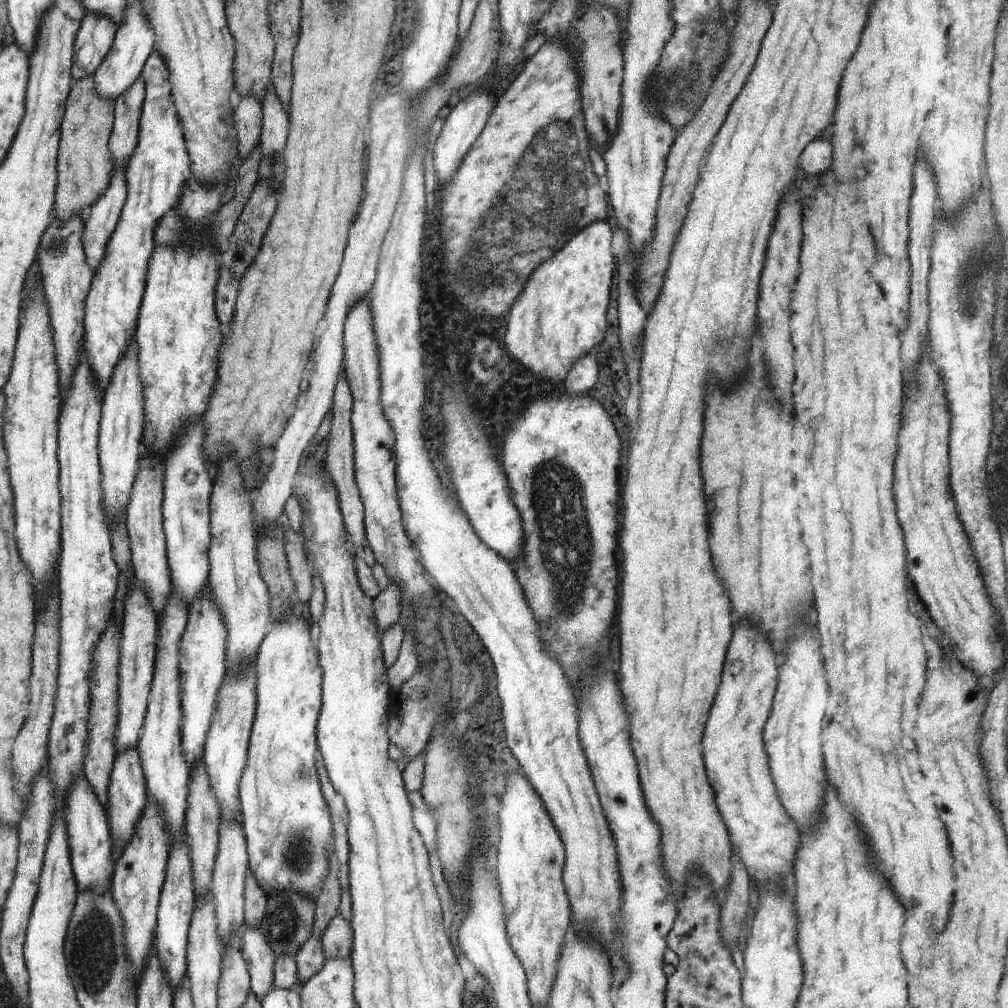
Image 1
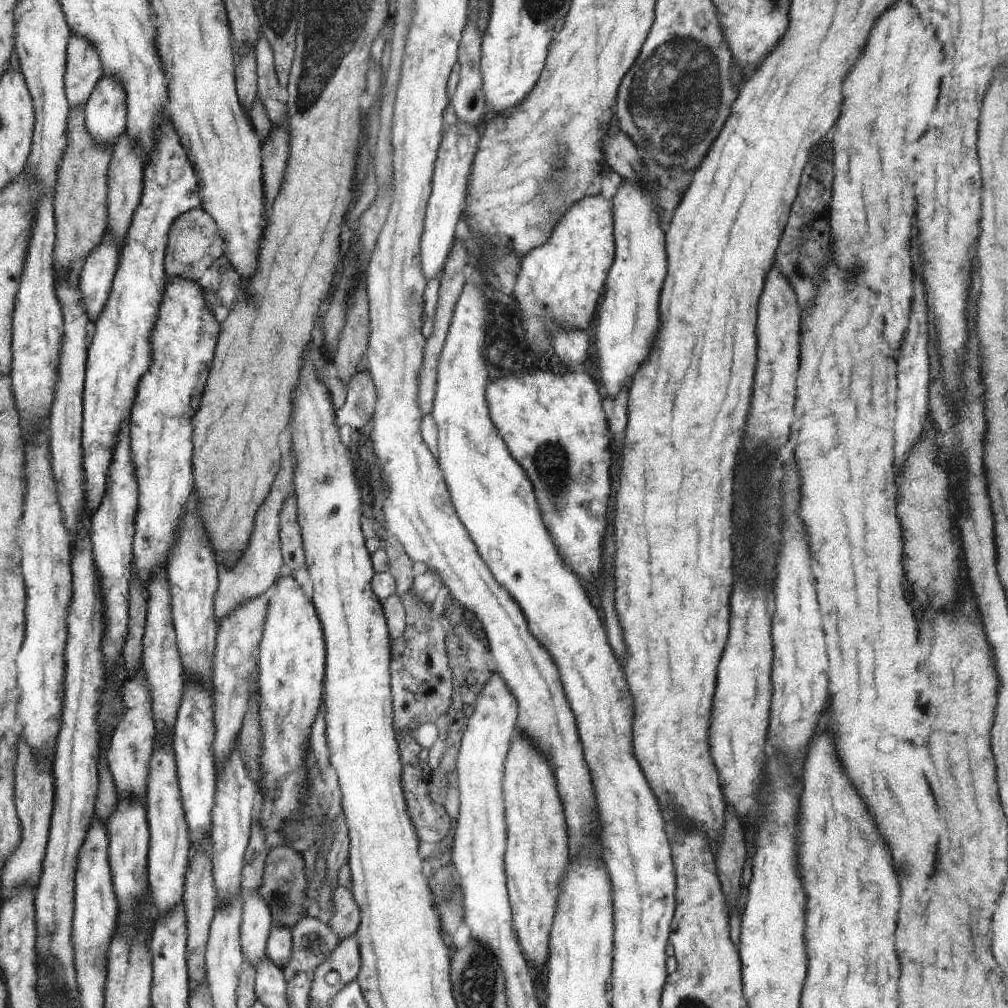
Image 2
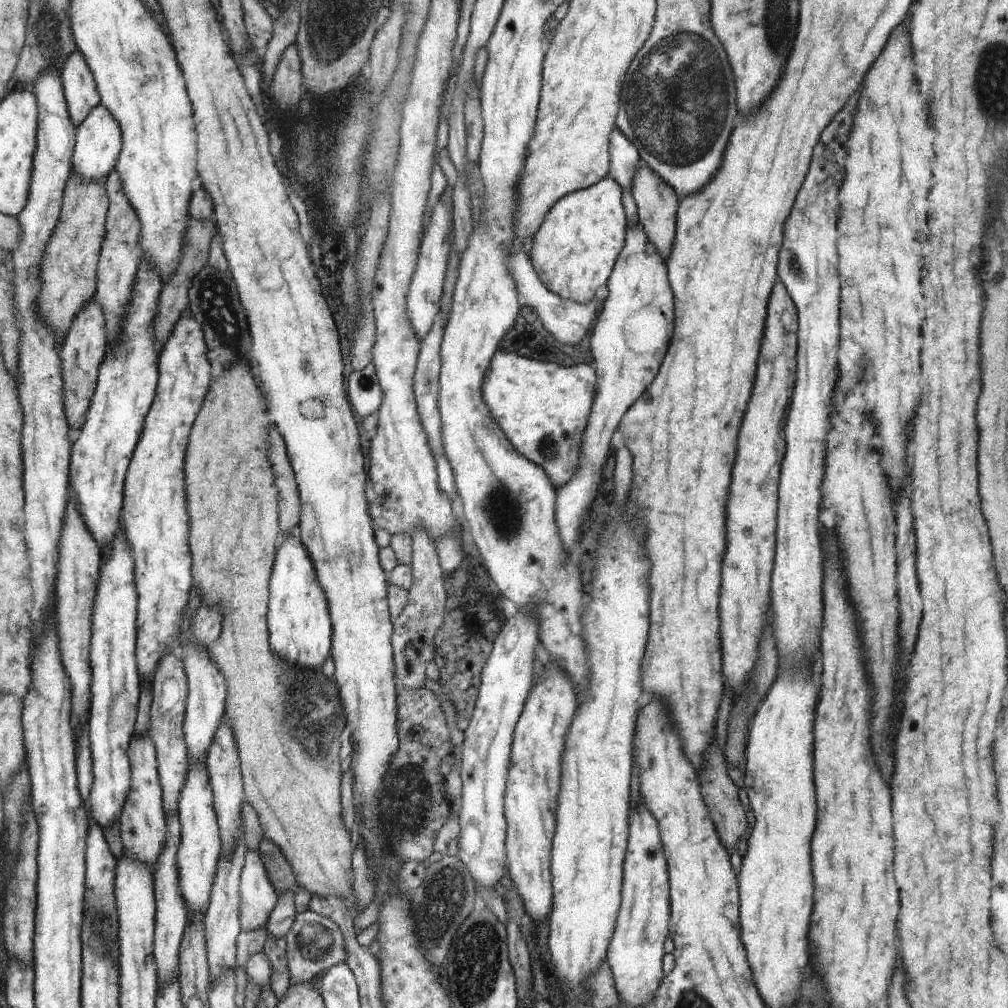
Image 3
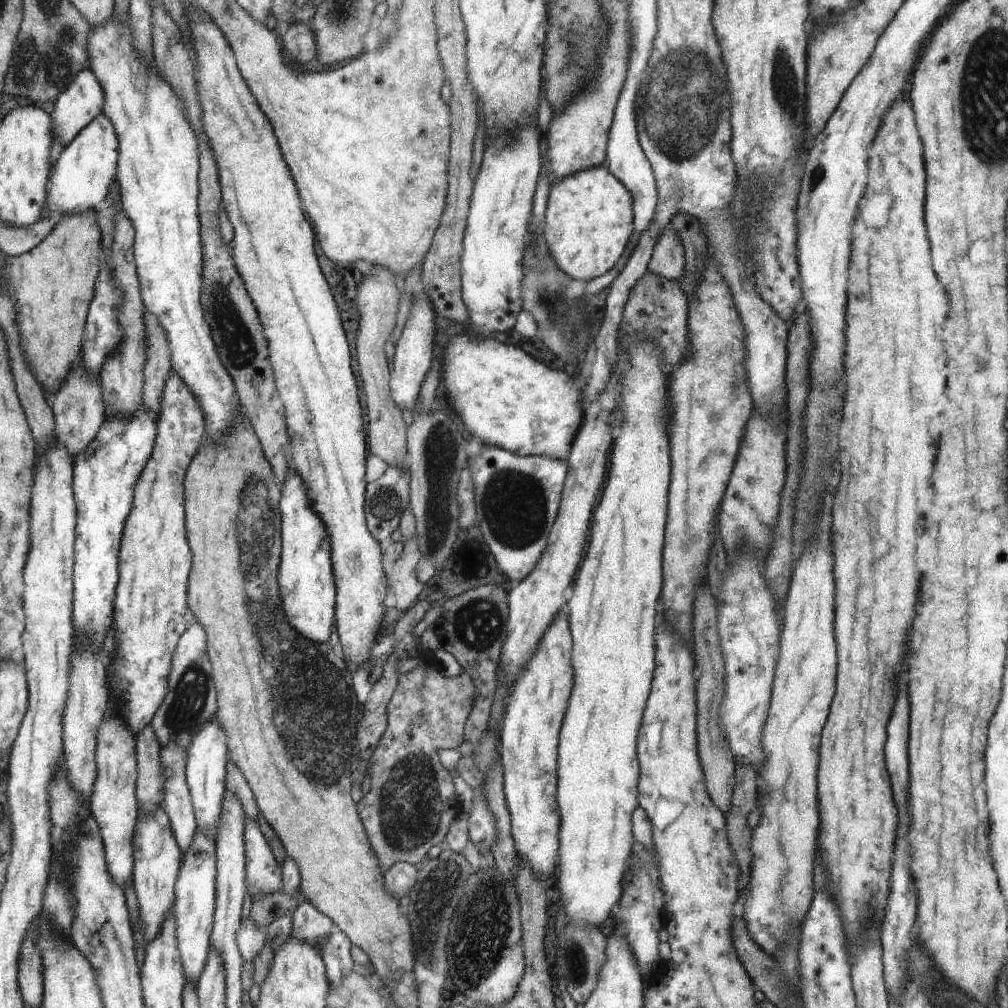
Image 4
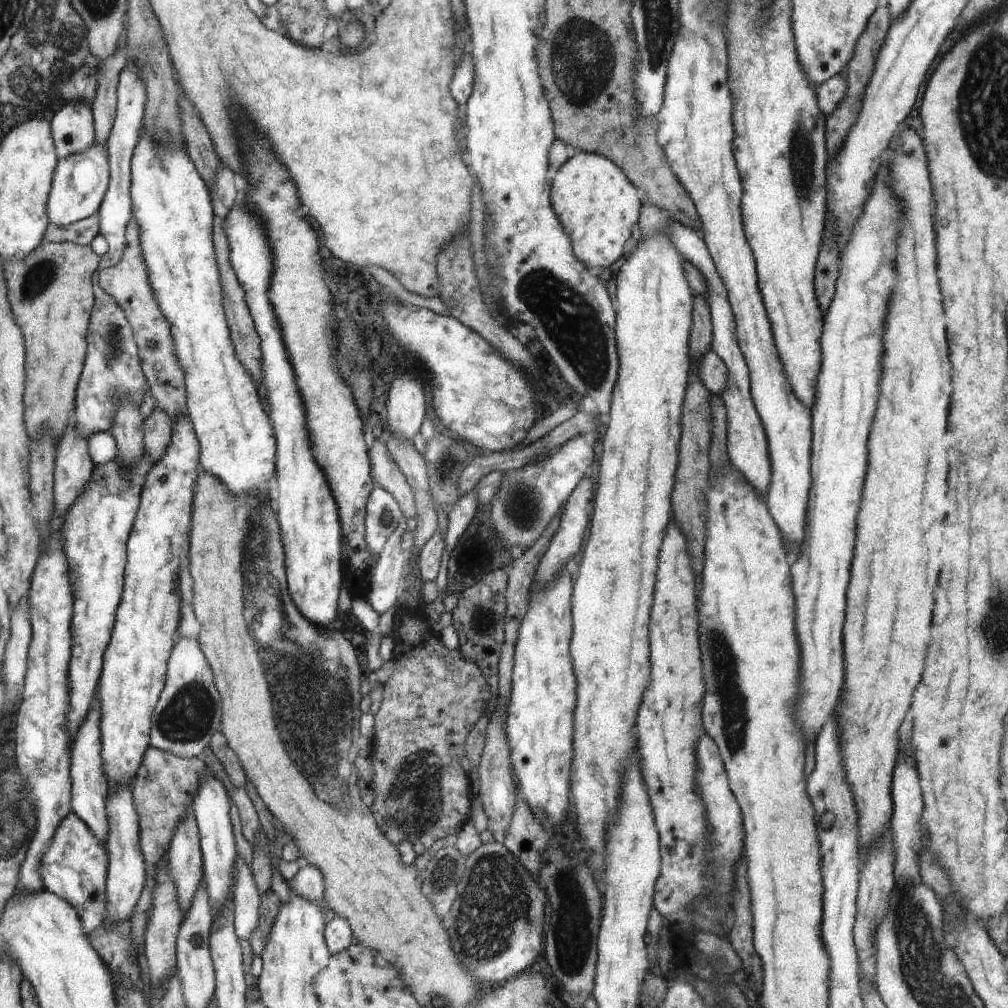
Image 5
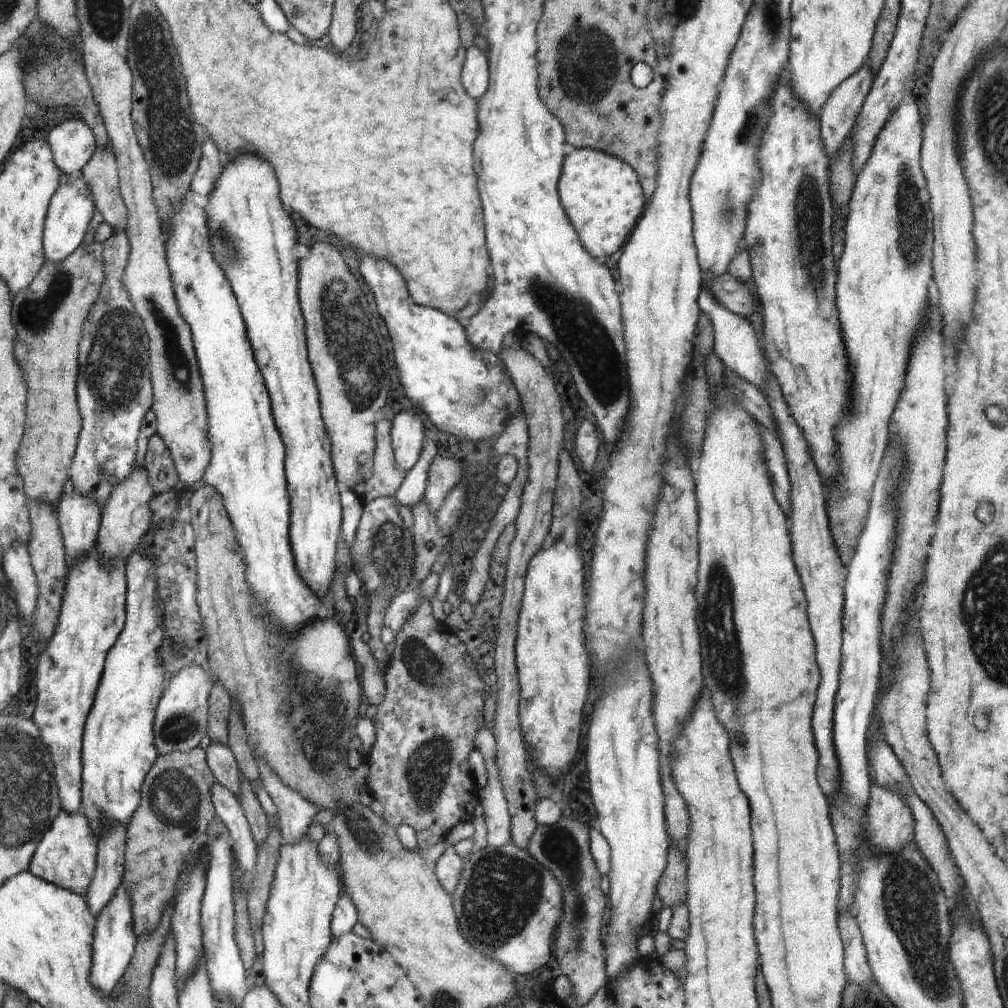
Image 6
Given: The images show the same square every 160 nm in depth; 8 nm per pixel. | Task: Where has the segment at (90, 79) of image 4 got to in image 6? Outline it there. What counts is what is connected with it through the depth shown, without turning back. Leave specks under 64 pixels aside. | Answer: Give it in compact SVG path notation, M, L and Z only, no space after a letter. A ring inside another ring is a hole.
M62 115L59 124L50 130L45 137L57 168L66 175L80 174L96 149L92 130L71 115Z

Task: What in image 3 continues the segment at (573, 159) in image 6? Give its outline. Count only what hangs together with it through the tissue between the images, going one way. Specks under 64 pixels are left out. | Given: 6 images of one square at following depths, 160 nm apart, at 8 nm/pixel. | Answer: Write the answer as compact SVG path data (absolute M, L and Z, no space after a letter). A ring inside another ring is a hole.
M608 176L592 187L566 195L550 210L542 228L533 236L531 265L539 281L556 296L585 305L609 280L628 234L622 189Z

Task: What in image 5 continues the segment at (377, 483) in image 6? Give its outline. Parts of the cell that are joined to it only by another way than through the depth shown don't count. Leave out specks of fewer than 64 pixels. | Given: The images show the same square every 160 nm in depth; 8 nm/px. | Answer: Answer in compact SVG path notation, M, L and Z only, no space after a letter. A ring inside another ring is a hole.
M366 428L366 440L369 445L370 464L373 467L373 479L382 488L397 497L397 503L401 504L402 512L407 518L417 515L413 487L406 482L403 472L390 456L385 442L381 436L373 435Z

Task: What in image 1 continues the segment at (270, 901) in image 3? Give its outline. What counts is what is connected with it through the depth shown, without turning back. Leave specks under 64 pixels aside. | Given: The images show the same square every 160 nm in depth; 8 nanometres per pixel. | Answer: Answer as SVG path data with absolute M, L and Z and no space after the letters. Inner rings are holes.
M245 926L243 933L244 959L249 975L252 977L253 995L260 1001L274 988L273 983L276 956L266 942L261 928L250 929Z

